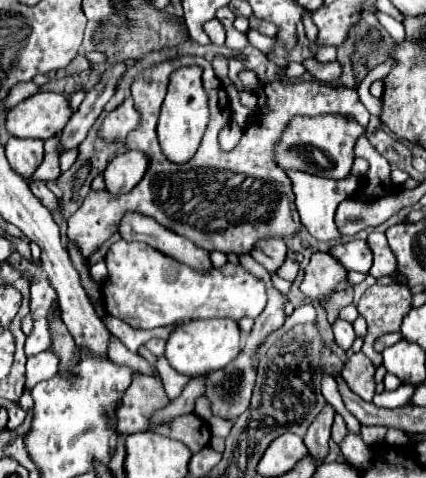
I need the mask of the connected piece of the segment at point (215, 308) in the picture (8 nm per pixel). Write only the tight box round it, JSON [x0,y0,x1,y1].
[101,240,267,328]

